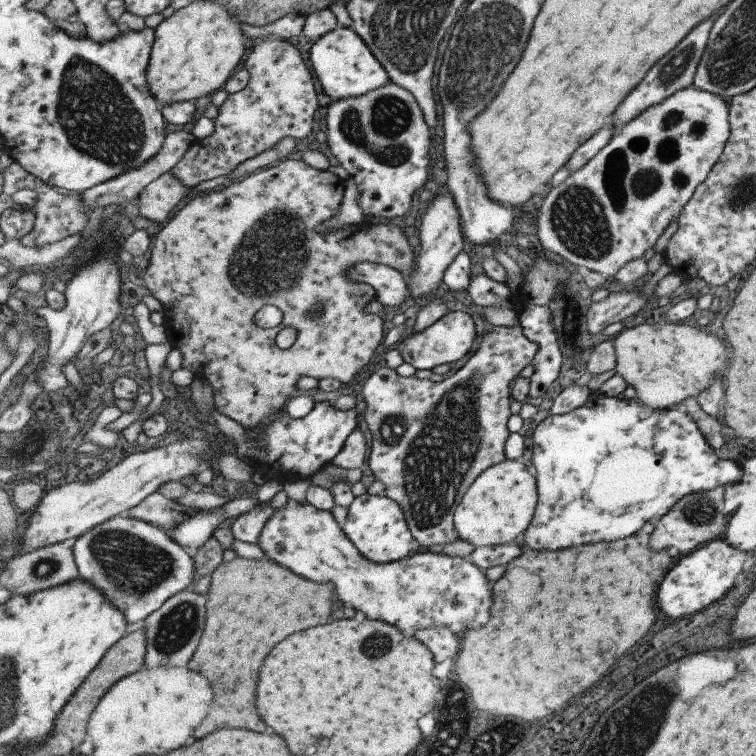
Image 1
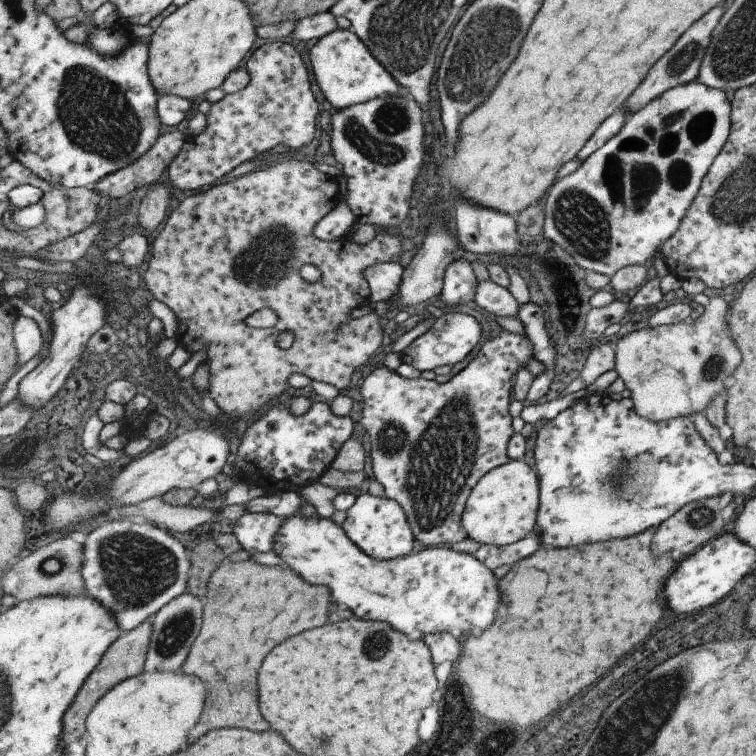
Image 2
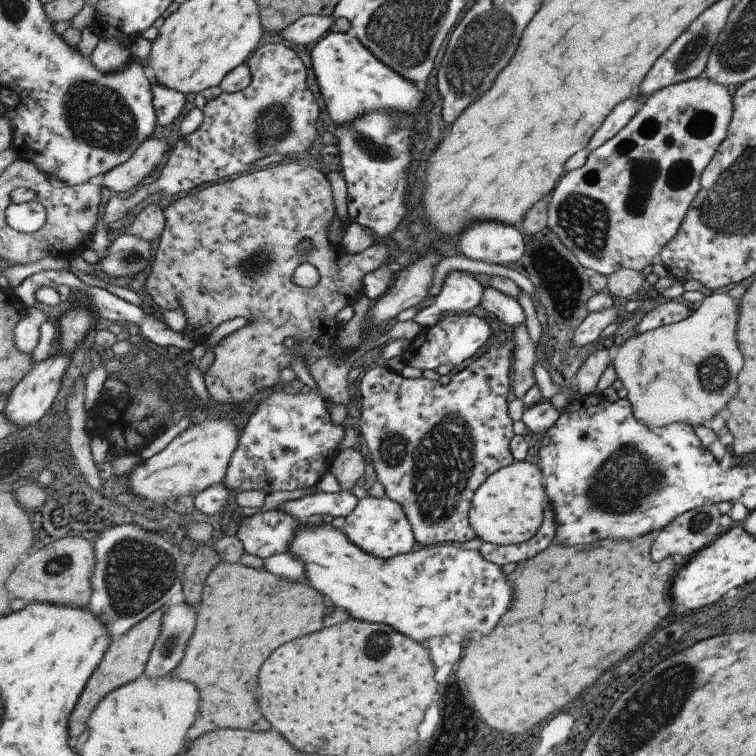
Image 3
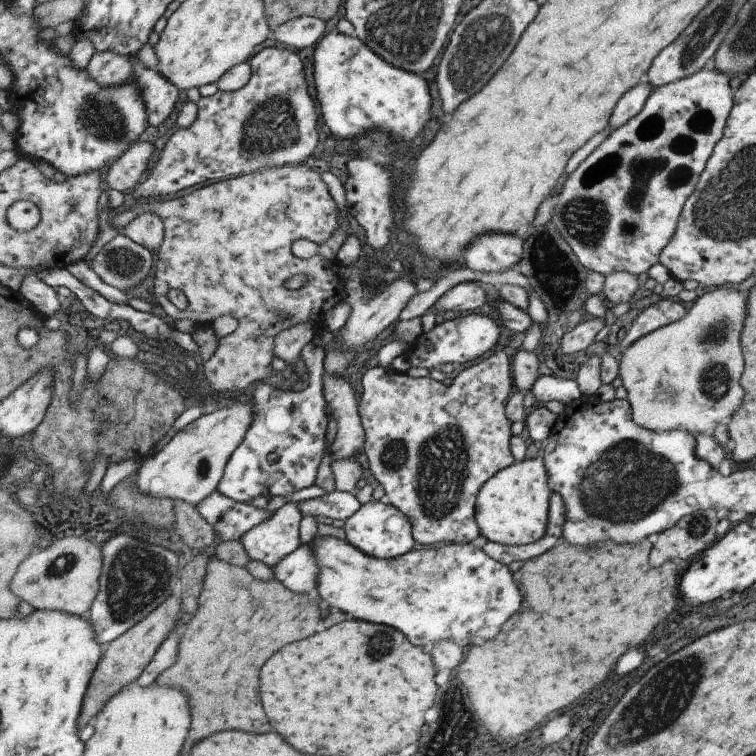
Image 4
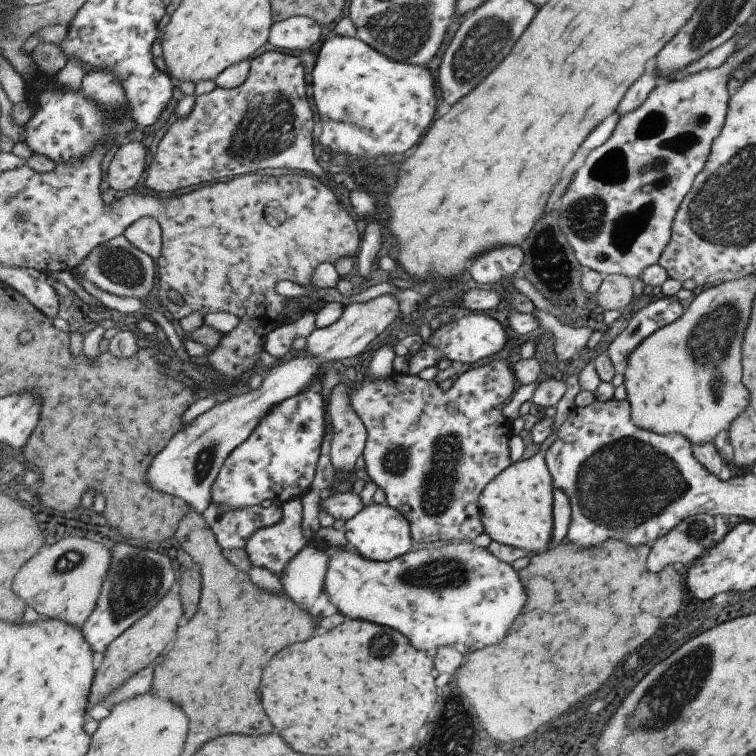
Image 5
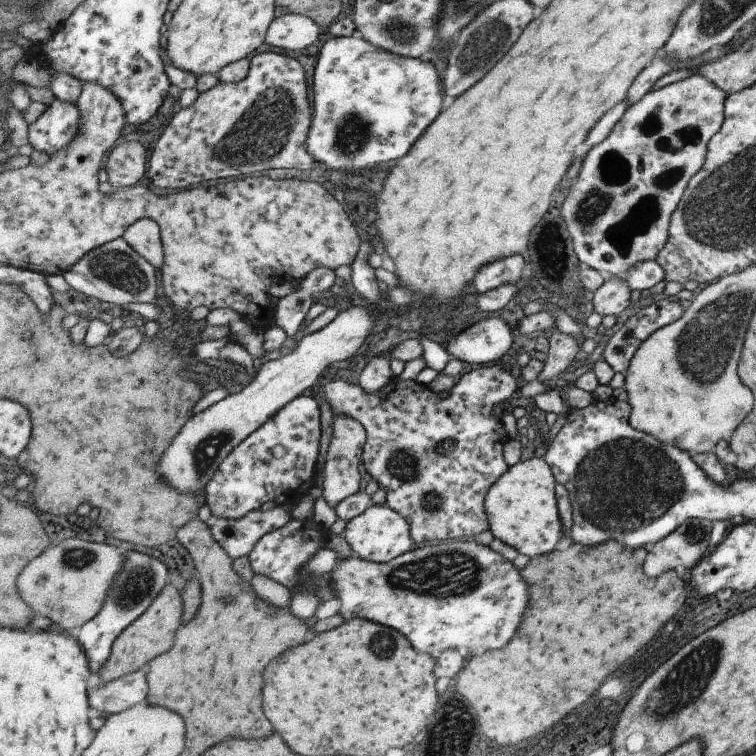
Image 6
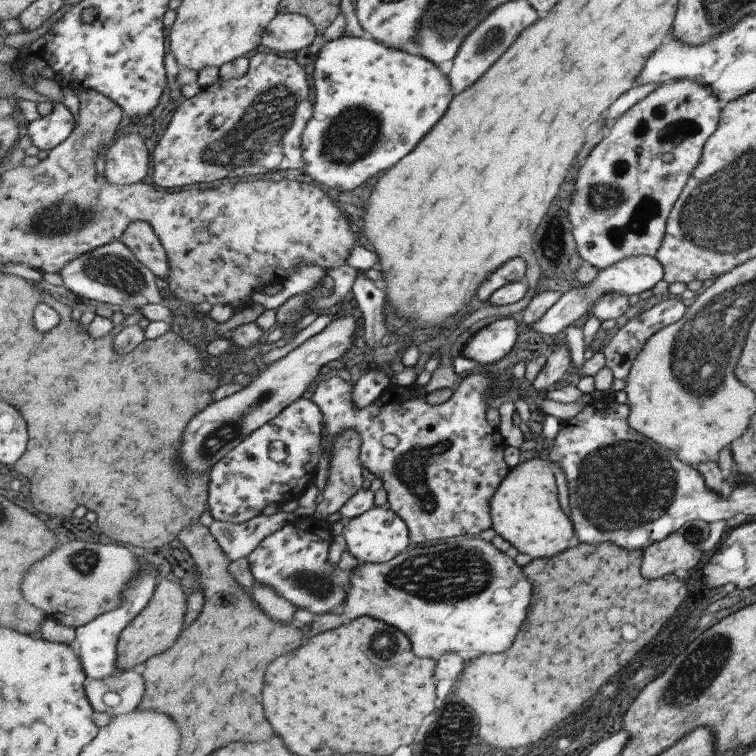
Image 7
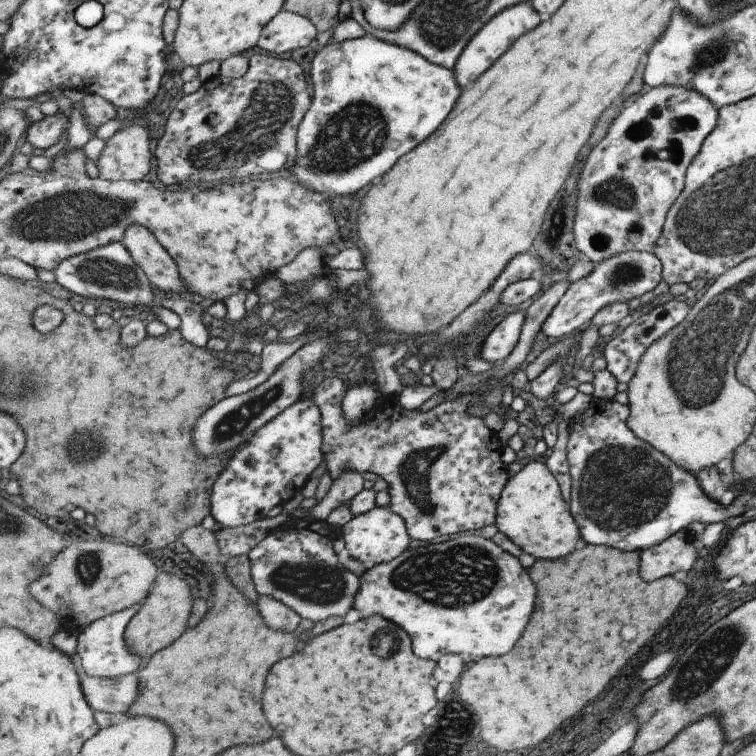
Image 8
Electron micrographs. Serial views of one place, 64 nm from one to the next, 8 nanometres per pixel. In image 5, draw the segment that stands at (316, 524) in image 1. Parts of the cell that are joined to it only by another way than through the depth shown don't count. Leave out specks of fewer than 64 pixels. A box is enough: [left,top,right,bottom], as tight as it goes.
[324,541,527,650]

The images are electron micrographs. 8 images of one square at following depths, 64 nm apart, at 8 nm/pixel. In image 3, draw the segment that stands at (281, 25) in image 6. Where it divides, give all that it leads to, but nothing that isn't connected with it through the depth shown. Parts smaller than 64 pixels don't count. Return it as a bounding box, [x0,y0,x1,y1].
[279,15,336,46]

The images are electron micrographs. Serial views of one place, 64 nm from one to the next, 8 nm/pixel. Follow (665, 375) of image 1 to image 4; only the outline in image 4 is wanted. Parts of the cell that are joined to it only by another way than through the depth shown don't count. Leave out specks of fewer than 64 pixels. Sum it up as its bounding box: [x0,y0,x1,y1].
[620,285,745,438]

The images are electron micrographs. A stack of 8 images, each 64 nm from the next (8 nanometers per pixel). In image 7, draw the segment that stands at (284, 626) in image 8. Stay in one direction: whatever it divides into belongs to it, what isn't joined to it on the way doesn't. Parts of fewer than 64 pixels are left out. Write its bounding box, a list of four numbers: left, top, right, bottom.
[253,580,296,622]

